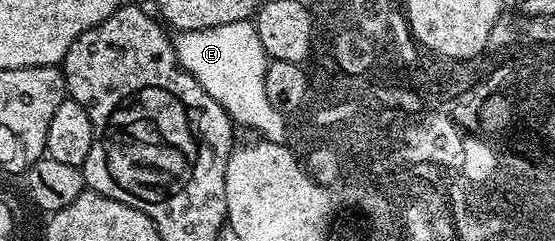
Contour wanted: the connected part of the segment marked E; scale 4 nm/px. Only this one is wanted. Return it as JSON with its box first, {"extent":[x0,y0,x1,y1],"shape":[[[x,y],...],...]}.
{"extent":[173,20,287,142],"shape":[[[253,20],[224,23],[224,27],[215,29],[183,29],[173,42],[179,65],[193,75],[196,83],[200,83],[216,103],[222,105],[231,121],[239,126],[259,129],[267,141],[285,142],[287,114],[276,111],[264,92],[268,58]]]}

